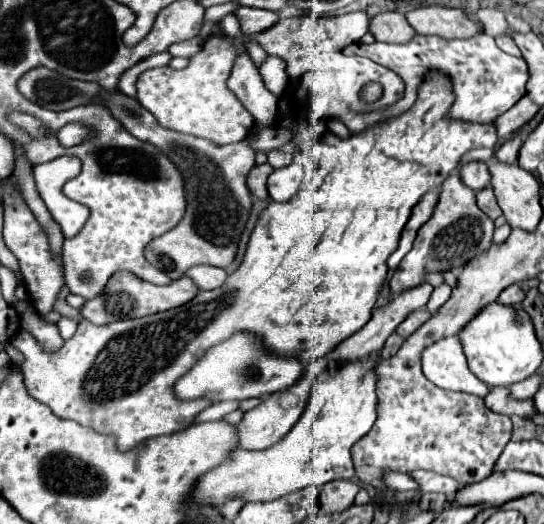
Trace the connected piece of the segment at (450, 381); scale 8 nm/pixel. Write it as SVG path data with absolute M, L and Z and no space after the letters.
M457 336L443 338L423 352L423 372L435 386L445 390L469 392L481 398L491 390L469 370Z

